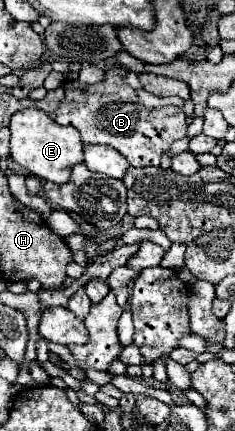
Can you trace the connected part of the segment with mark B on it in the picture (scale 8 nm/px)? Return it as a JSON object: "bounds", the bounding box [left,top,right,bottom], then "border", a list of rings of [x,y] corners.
{"bounds":[55,68,185,166],"border":[[[125,68],[107,70],[105,80],[97,84],[83,84],[79,80],[65,82],[65,98],[55,110],[55,122],[73,126],[81,134],[83,144],[107,144],[121,152],[131,166],[159,166],[161,154],[169,146],[185,138],[185,114],[177,106],[145,108],[131,86],[125,84]]]}

